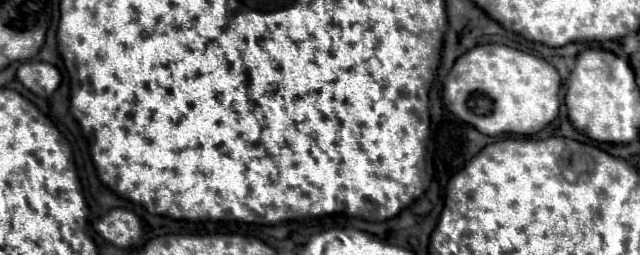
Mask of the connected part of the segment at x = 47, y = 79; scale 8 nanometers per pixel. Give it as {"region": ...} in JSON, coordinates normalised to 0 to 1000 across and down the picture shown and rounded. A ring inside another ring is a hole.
{"region":[[[42,239],[27,271],[27,310],[55,373],[77,380],[95,325],[95,290],[67,239]]]}

